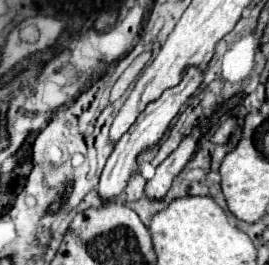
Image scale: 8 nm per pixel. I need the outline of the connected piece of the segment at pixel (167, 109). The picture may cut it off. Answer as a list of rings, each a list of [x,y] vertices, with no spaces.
[[[190,68],[190,72],[186,72],[186,76],[184,76],[182,84],[178,84],[178,88],[170,88],[170,92],[164,92],[154,104],[146,106],[146,110],[142,112],[142,116],[138,116],[138,120],[134,122],[130,132],[126,132],[126,136],[122,136],[122,140],[114,146],[114,152],[110,154],[110,158],[108,158],[106,166],[104,166],[104,172],[100,176],[100,188],[98,188],[102,198],[110,200],[110,198],[118,196],[126,188],[126,182],[134,172],[134,162],[136,162],[138,154],[148,150],[148,148],[152,148],[164,136],[164,132],[170,126],[172,118],[180,112],[182,104],[198,90],[200,82],[202,82],[202,72],[198,68]]]

